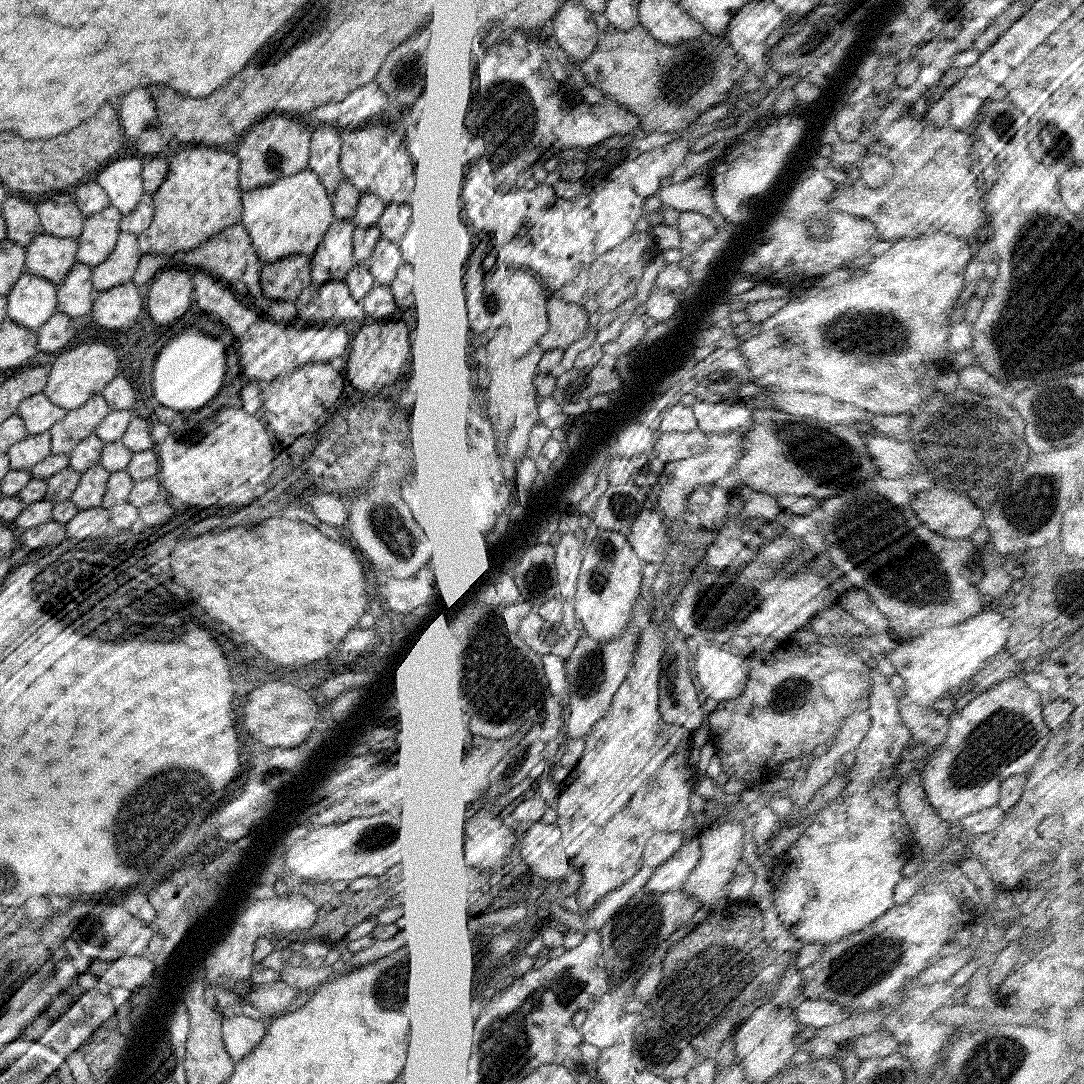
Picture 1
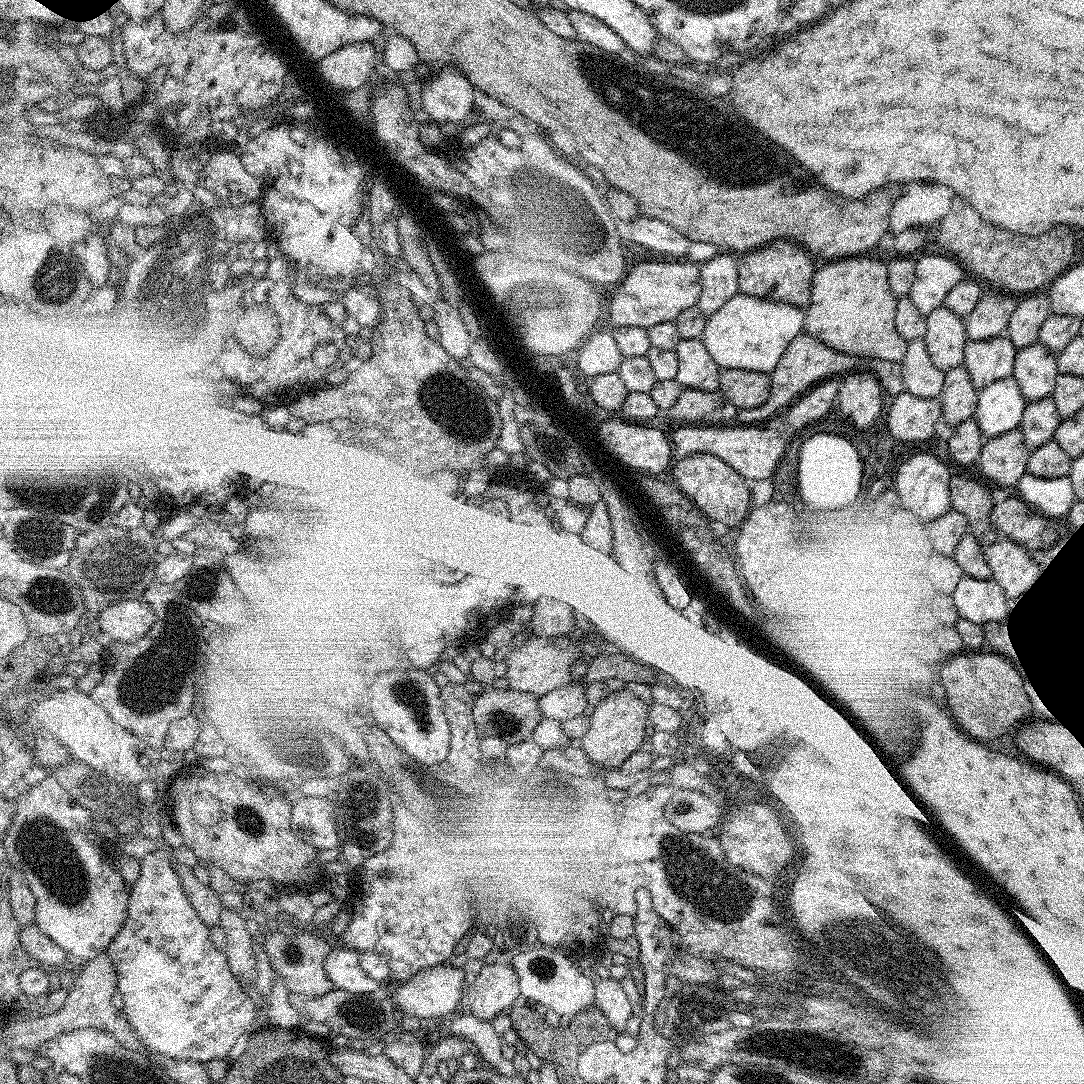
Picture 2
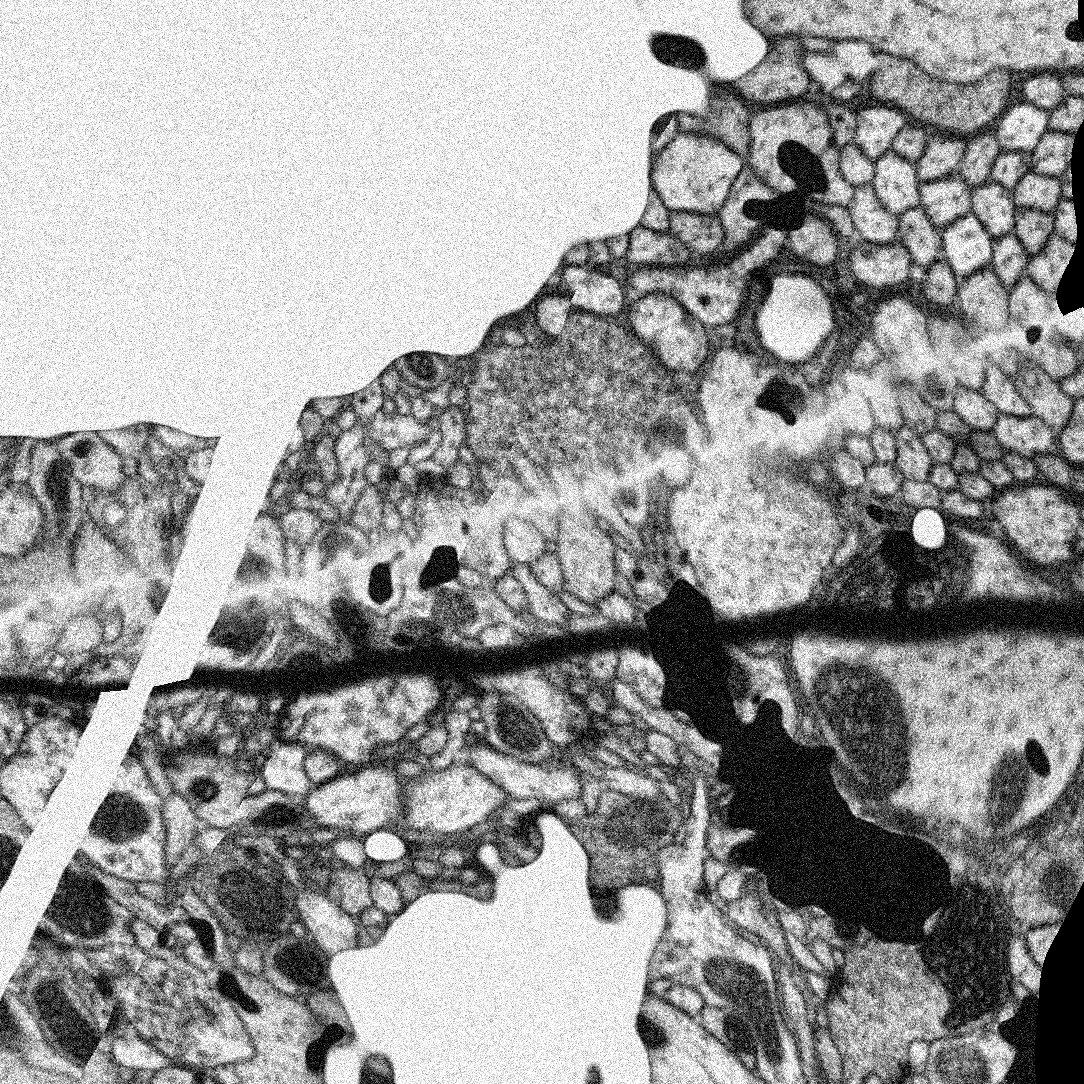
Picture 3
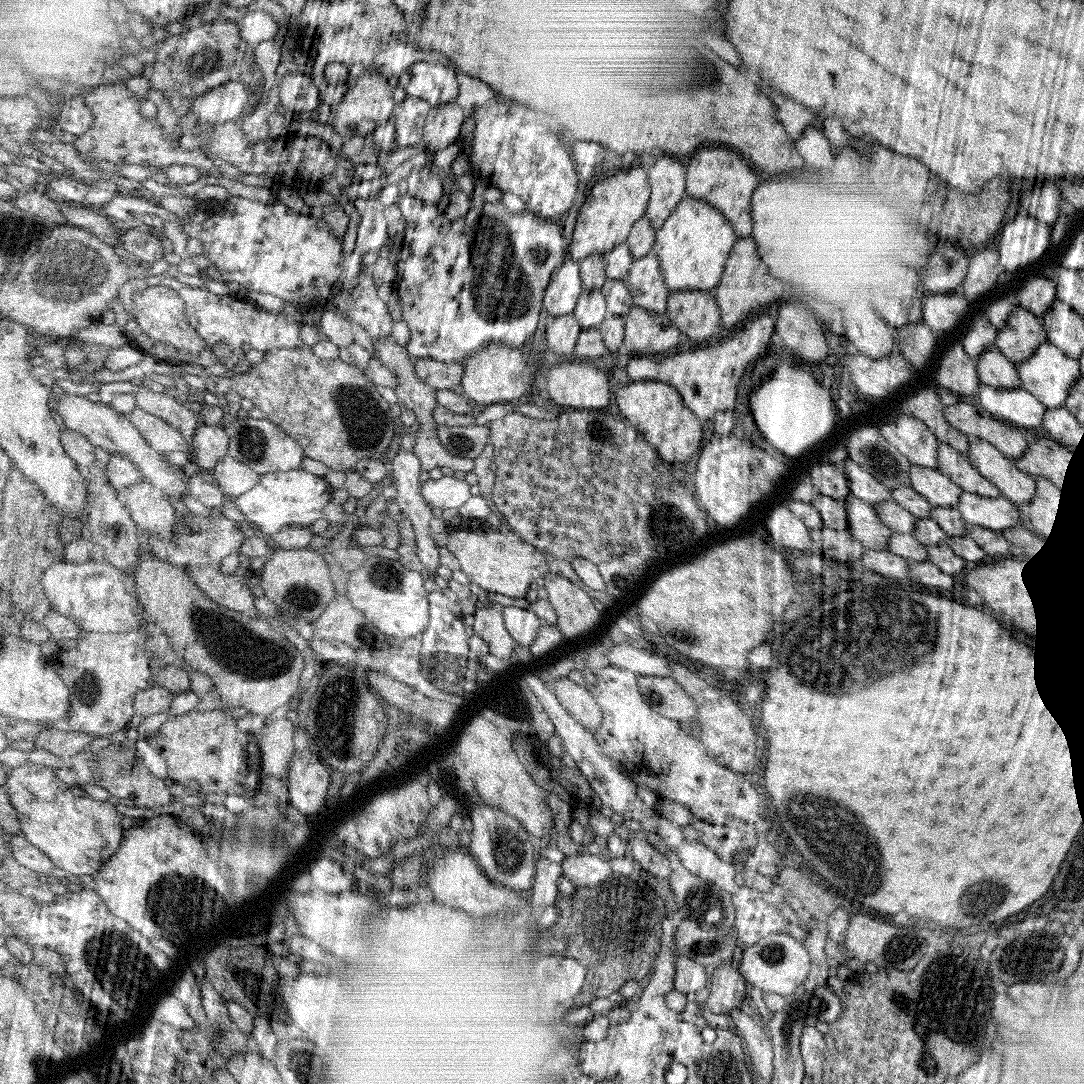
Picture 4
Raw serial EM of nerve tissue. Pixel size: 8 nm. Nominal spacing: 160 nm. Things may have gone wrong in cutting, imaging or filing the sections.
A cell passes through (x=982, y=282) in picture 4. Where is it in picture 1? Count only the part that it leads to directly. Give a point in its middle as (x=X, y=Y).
(x=22, y=224)

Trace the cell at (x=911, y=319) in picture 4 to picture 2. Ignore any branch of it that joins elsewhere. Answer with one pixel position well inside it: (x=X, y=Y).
(x=943, y=333)

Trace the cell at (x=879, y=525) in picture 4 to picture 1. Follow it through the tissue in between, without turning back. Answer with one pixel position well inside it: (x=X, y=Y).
(x=89, y=494)

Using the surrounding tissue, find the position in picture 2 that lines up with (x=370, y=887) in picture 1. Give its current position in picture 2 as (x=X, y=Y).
(x=547, y=1025)

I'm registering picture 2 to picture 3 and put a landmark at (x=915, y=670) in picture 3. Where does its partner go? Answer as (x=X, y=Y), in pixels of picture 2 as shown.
(x=948, y=914)

